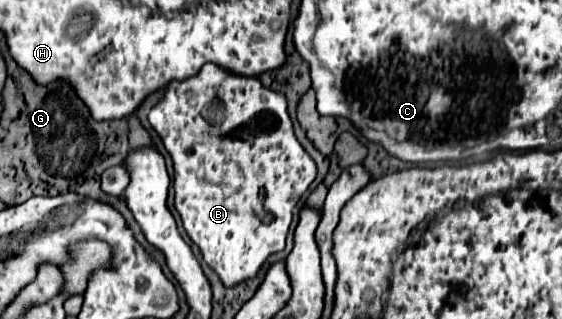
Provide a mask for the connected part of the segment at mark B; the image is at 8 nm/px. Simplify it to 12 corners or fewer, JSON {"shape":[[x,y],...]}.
{"shape":[[207,62],[149,124],[225,288],[317,176],[287,96]]}

